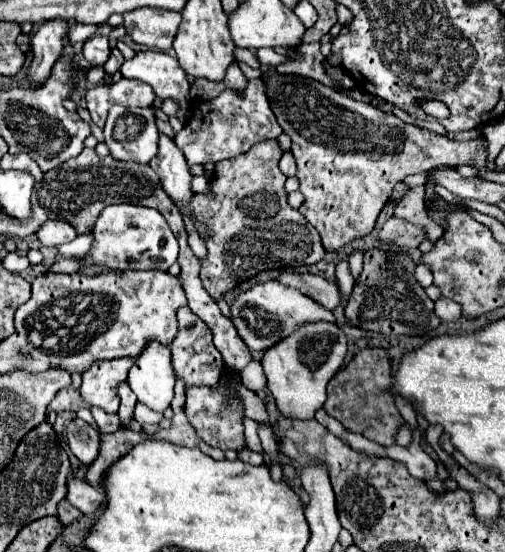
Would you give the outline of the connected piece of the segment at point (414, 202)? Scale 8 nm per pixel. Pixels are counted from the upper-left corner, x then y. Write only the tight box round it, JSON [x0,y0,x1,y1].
[394,186,444,242]

